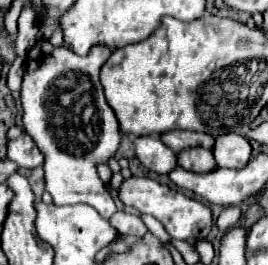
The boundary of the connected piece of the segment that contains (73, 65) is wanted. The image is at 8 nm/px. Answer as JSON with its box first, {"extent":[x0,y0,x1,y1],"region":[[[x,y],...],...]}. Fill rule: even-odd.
{"extent":[22,42,120,218],"region":[[[38,42],[28,54],[28,68],[22,82],[22,110],[24,128],[44,152],[46,190],[52,194],[56,206],[90,204],[102,218],[116,212],[116,204],[98,178],[96,164],[106,162],[120,146],[120,130],[114,110],[108,106],[98,74],[112,52],[104,46],[80,58],[68,48],[52,48],[50,54],[42,52]]]}

